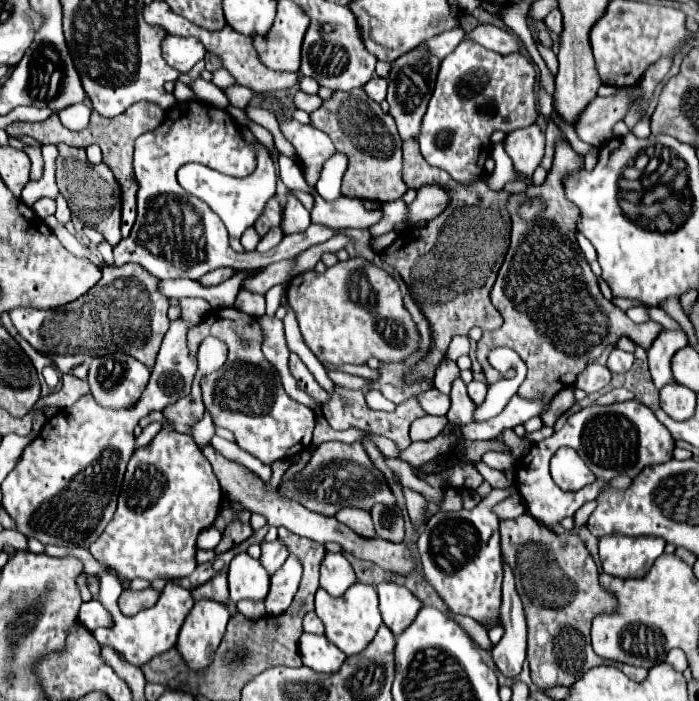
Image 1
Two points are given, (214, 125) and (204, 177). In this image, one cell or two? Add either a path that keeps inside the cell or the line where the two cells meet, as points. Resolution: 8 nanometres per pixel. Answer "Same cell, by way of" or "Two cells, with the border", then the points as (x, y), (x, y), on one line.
Two cells, with the border (217, 215), (200, 198), (192, 197), (192, 194), (183, 190), (176, 177), (179, 168), (188, 163), (199, 163), (234, 177), (245, 176)

